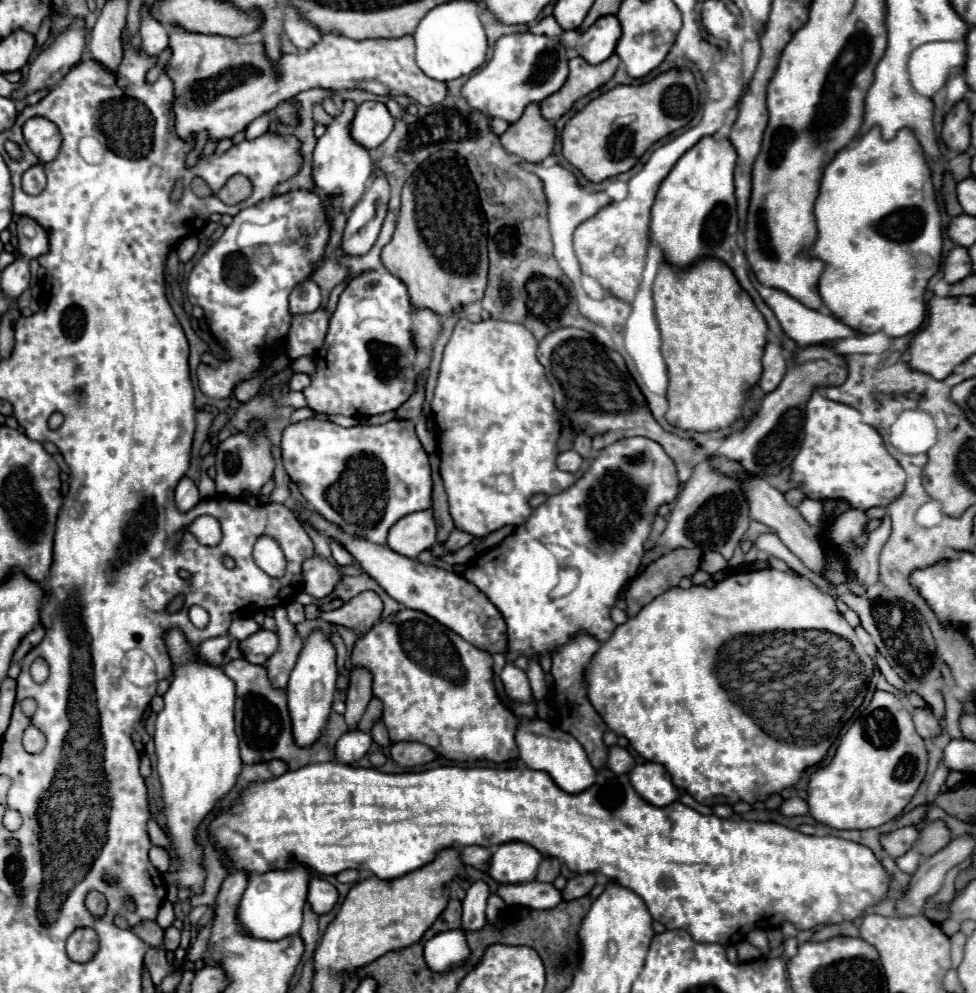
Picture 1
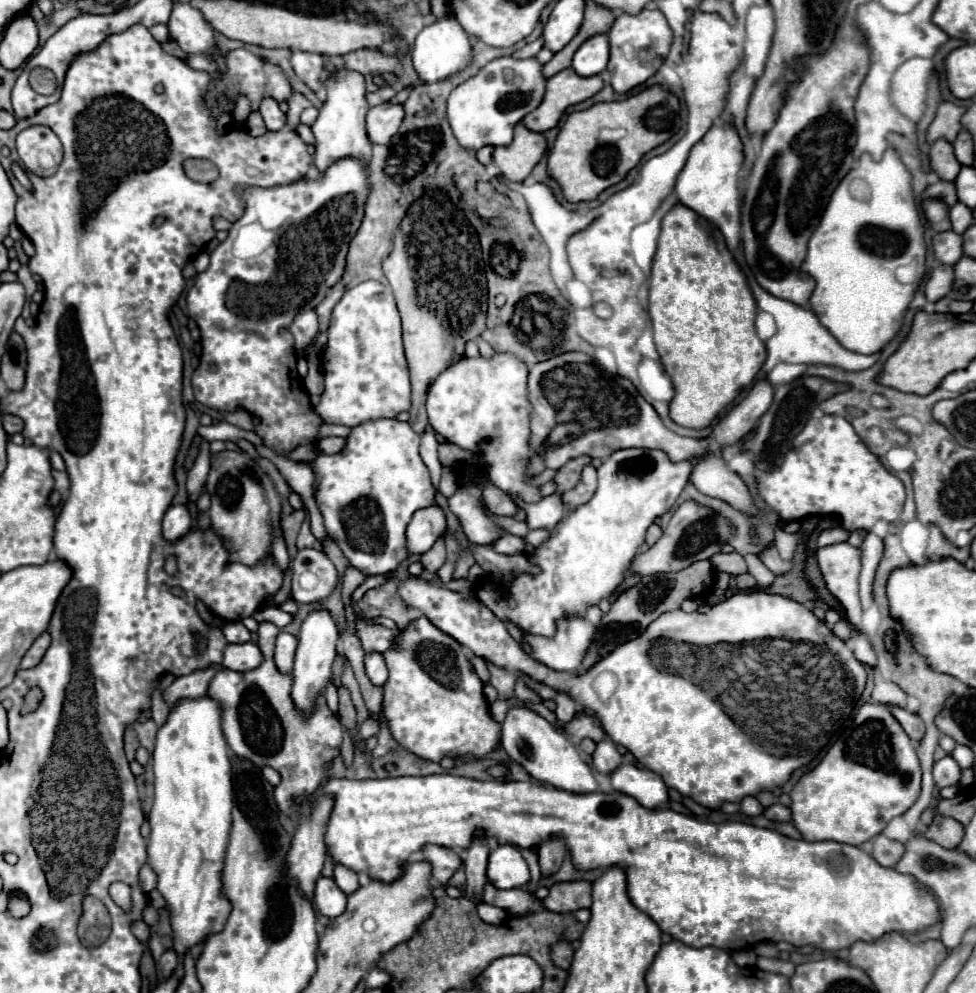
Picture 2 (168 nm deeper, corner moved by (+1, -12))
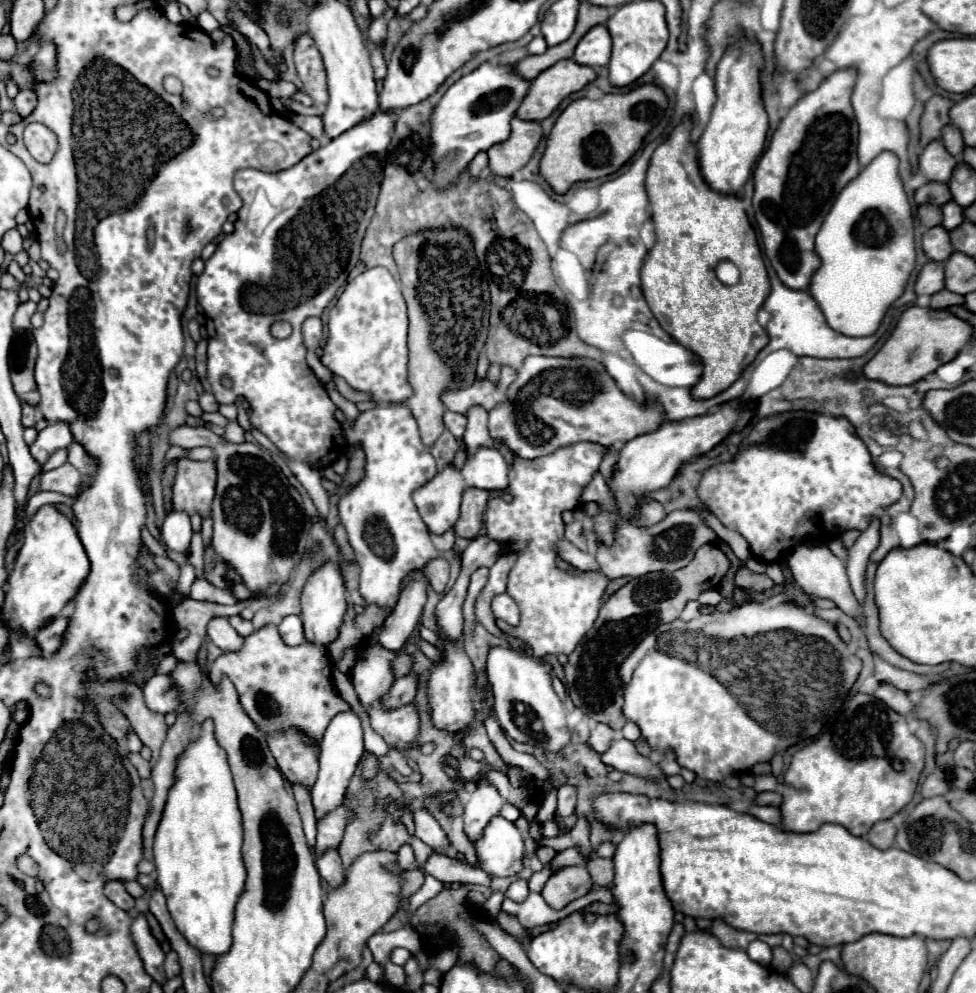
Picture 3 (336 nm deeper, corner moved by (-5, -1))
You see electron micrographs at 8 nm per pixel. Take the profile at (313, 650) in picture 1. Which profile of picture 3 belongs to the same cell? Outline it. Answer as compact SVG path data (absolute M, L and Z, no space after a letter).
M332 561L322 563L312 575L306 579L302 591L302 623L306 631L306 639L316 645L328 645L338 637L338 629L346 615L346 581L340 567Z

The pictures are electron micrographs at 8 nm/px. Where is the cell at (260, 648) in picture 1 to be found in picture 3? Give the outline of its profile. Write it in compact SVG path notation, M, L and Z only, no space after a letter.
M214 617L214 619L210 619L206 635L222 651L238 651L242 647L242 643L244 643L244 639L232 629L232 625L228 623L226 617Z

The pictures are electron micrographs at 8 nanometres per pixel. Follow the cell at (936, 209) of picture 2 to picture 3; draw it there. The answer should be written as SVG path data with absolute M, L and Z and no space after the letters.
M920 205L916 211L916 217L924 227L936 227L942 223L942 213L940 213L940 207L936 205Z

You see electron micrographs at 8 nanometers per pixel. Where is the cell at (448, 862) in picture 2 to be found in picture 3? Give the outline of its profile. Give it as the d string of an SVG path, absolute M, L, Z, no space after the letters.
M416 809L416 813L414 813L414 825L416 825L414 835L418 839L422 839L426 845L430 845L432 851L446 853L446 849L448 849L448 837L442 831L442 827L438 825L438 821L428 813L428 809Z

